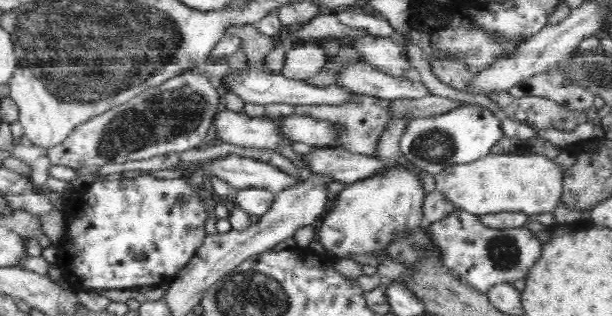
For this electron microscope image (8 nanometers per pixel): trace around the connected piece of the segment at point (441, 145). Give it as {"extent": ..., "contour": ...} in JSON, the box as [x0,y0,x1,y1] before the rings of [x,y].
{"extent":[400,105,504,175],"contour":[[[466,105],[458,111],[450,109],[432,117],[410,118],[402,135],[400,157],[410,165],[432,175],[442,173],[442,170],[451,165],[472,163],[486,157],[492,152],[494,145],[504,137],[498,117],[474,105]]]}

